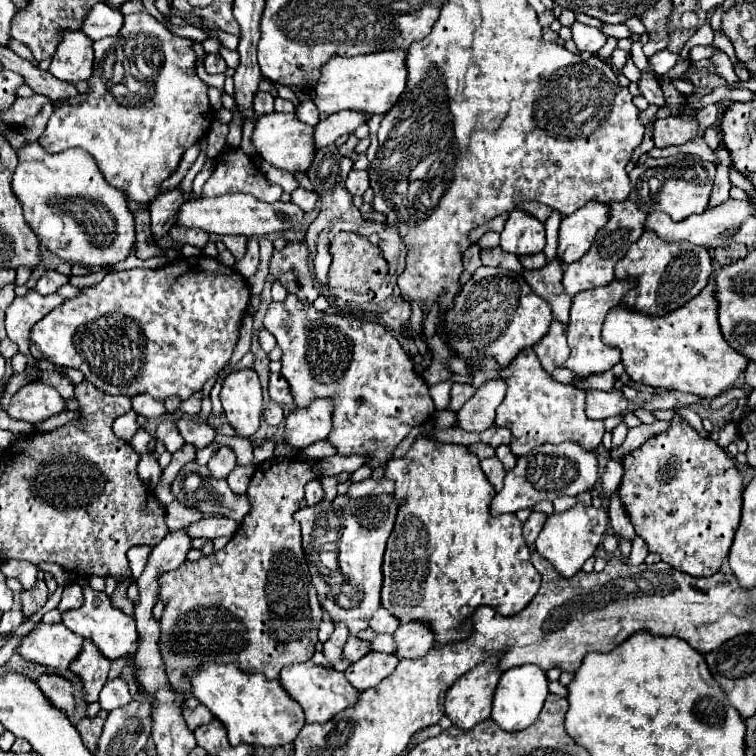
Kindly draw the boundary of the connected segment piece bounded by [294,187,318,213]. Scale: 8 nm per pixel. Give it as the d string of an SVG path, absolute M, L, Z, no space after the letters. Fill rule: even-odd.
M300 187L300 199L294 199L294 203L298 203L306 213L310 213L316 207L316 201L318 201L318 195L304 187Z

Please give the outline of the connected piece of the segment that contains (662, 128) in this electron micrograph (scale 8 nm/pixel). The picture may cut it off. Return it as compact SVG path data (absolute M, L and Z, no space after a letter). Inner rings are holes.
M677 115L654 123L654 147L683 145L697 136L699 124L695 116Z

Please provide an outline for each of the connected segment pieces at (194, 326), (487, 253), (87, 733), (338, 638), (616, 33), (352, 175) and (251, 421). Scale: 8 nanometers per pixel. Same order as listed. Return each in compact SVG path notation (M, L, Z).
M198 255L198 257L180 257L170 261L168 265L160 267L160 269L130 269L130 271L118 271L118 273L108 273L100 283L96 283L94 287L86 287L82 289L74 299L66 299L60 307L52 309L44 319L40 319L34 327L32 327L32 343L30 343L30 351L34 355L34 359L46 359L54 365L66 365L66 367L74 367L78 371L84 373L86 381L90 381L94 387L98 387L100 391L108 393L108 395L126 395L126 397L136 397L142 393L148 393L150 397L164 401L168 397L178 397L180 401L190 399L194 393L202 391L204 383L210 377L216 377L224 365L230 361L234 347L238 343L238 335L240 335L240 325L242 319L248 311L250 305L250 285L248 281L232 267L224 265L222 261L214 259L214 257L206 257L206 255Z
M488 247L488 249L482 249L480 259L482 259L482 265L504 267L504 269L522 273L522 265L520 265L518 257L516 257L516 255L510 255L510 253L504 253L500 247Z
M102 709L96 717L84 717L84 719L80 719L80 723L78 723L78 731L80 731L80 735L82 735L82 739L84 739L84 745L86 745L86 749L88 749L90 753L96 753L96 749L98 749L98 739L100 739L100 735L102 735L104 721L106 721L108 713L110 713L110 711Z
M336 625L332 637L324 643L324 657L334 665L336 671L340 672L345 672L348 663L350 663L350 661L344 659L344 653L342 653L342 647L344 647L346 639L348 639L348 629Z
M622 23L622 25L604 25L602 29L606 31L606 35L616 37L616 39L622 39L622 37L630 37L630 35L632 35L630 29L628 29L624 23Z
M350 171L346 177L346 189L350 195L364 195L364 191L370 187L368 171Z
M252 367L228 373L222 383L220 399L226 419L236 429L236 435L254 435L262 413L262 385L258 373Z

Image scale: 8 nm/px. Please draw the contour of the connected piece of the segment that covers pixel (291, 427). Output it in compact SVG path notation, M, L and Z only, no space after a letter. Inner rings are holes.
M316 399L306 409L292 409L286 417L284 443L302 451L304 447L328 437L332 427L332 403L328 399Z

